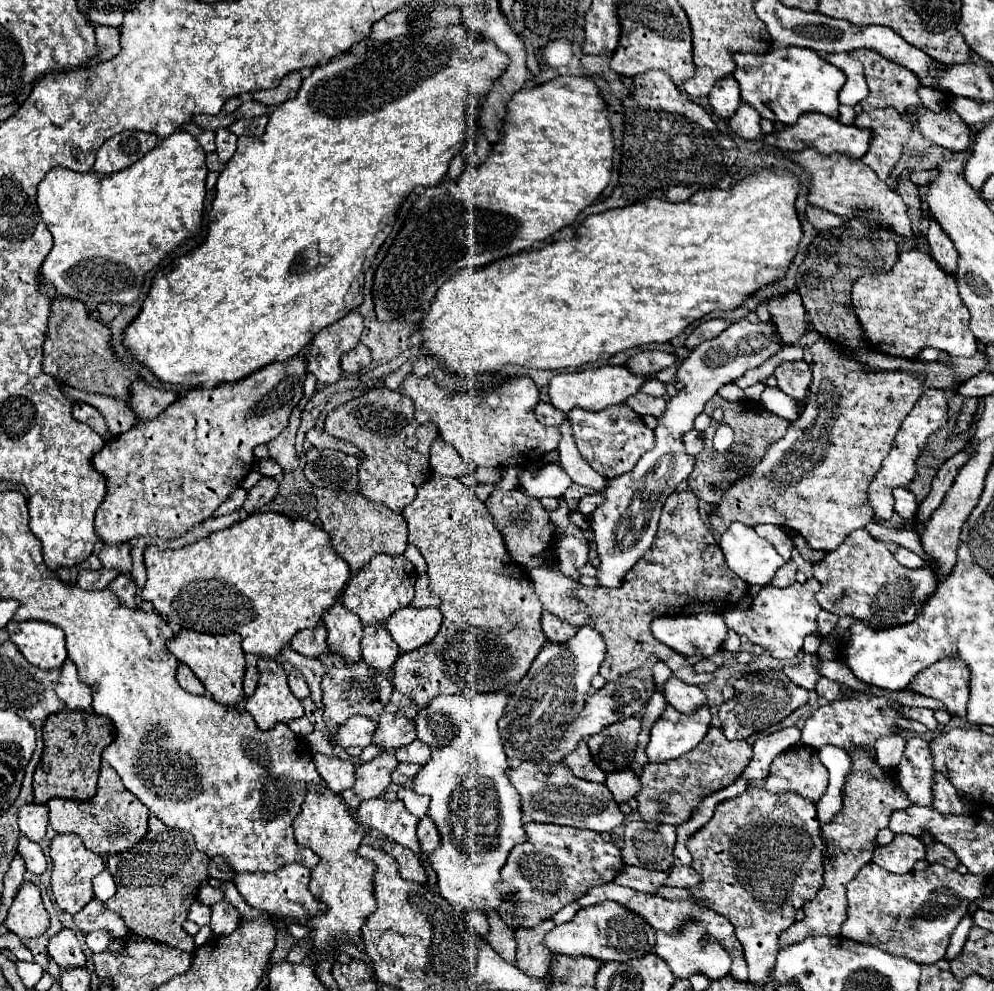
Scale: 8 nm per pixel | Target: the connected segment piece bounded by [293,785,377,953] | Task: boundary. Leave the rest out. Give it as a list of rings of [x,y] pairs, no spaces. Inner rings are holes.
[[[307,785],[307,795],[305,801],[301,803],[301,813],[295,817],[293,829],[297,843],[309,847],[321,859],[319,865],[311,871],[309,891],[329,909],[323,915],[309,919],[307,925],[313,929],[313,933],[309,935],[315,943],[313,951],[329,953],[333,951],[333,947],[329,947],[331,939],[343,943],[345,939],[359,937],[359,931],[367,915],[375,911],[377,903],[371,889],[375,865],[357,855],[357,847],[361,845],[363,839],[359,825],[353,819],[347,805],[343,803],[343,799],[337,793],[333,793],[329,787],[321,787],[317,791],[313,785]]]

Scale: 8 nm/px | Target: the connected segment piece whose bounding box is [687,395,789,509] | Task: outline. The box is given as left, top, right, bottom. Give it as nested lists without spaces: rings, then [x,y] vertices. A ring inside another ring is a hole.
[[[713,395],[711,401],[707,401],[705,405],[705,413],[715,421],[719,423],[723,419],[723,423],[731,425],[733,431],[735,431],[735,443],[733,443],[733,453],[717,453],[713,449],[713,433],[715,433],[715,425],[711,427],[711,435],[707,435],[709,431],[705,431],[705,447],[703,451],[695,457],[695,469],[693,473],[687,477],[687,485],[689,485],[689,491],[693,491],[697,495],[697,499],[705,505],[711,505],[707,509],[715,509],[713,505],[719,505],[721,503],[721,497],[725,495],[725,491],[741,477],[741,475],[749,475],[755,465],[763,459],[765,455],[765,449],[779,441],[785,431],[787,431],[787,421],[783,421],[781,417],[777,417],[775,413],[767,411],[761,403],[757,401],[741,401],[741,403],[731,403],[731,401],[725,401],[721,399],[721,395]]]

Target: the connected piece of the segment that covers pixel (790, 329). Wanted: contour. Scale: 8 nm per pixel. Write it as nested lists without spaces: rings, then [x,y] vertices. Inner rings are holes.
[[[787,291],[785,295],[769,299],[769,311],[785,345],[795,345],[809,327],[807,313],[797,291]]]

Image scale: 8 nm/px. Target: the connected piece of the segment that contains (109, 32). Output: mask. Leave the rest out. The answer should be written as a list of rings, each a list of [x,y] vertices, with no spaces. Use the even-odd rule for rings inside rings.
[[[95,25],[95,37],[97,37],[99,61],[107,61],[119,53],[119,29],[107,25]]]

